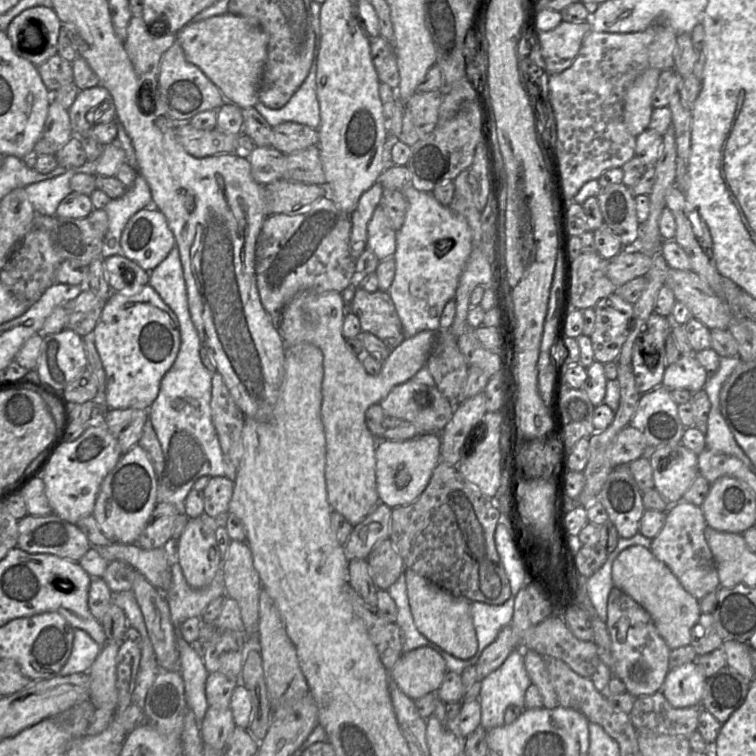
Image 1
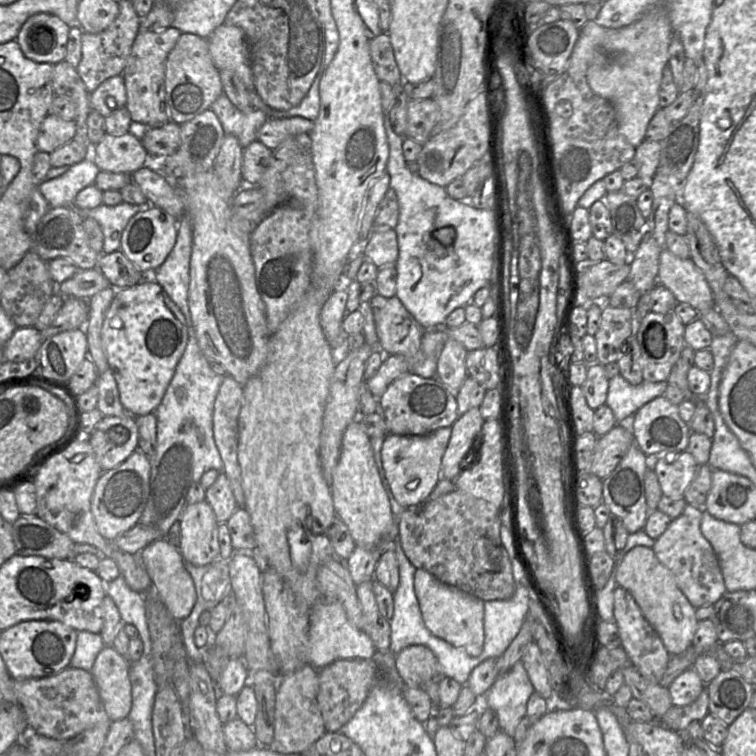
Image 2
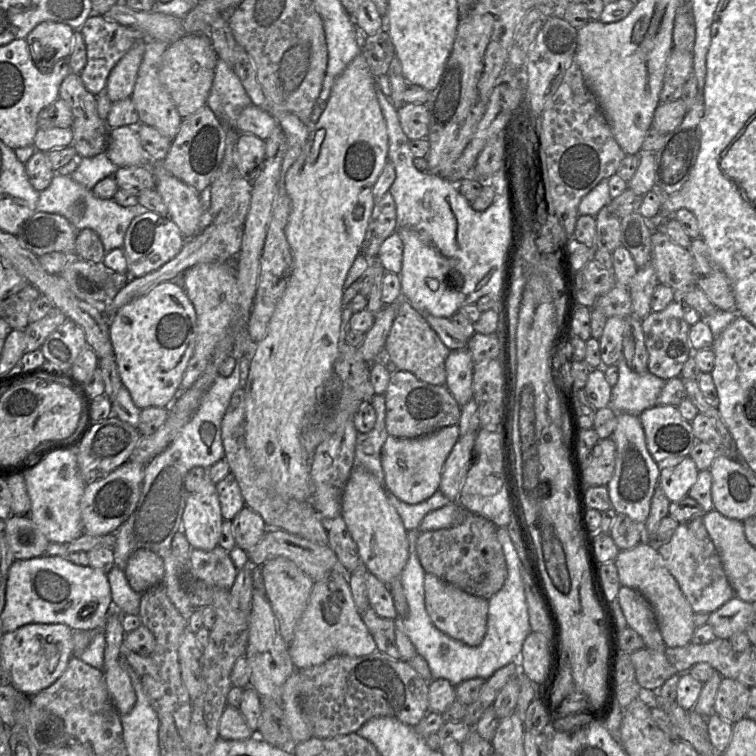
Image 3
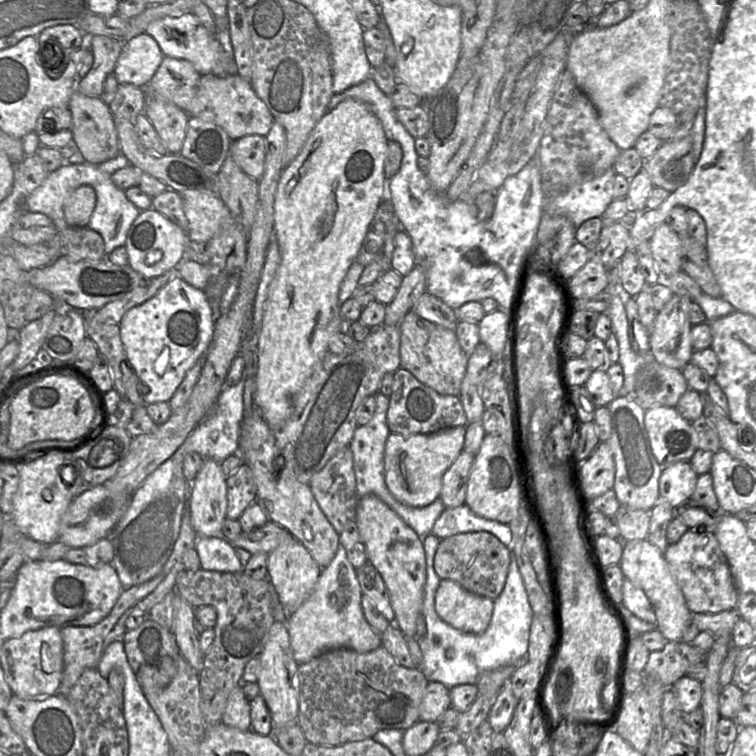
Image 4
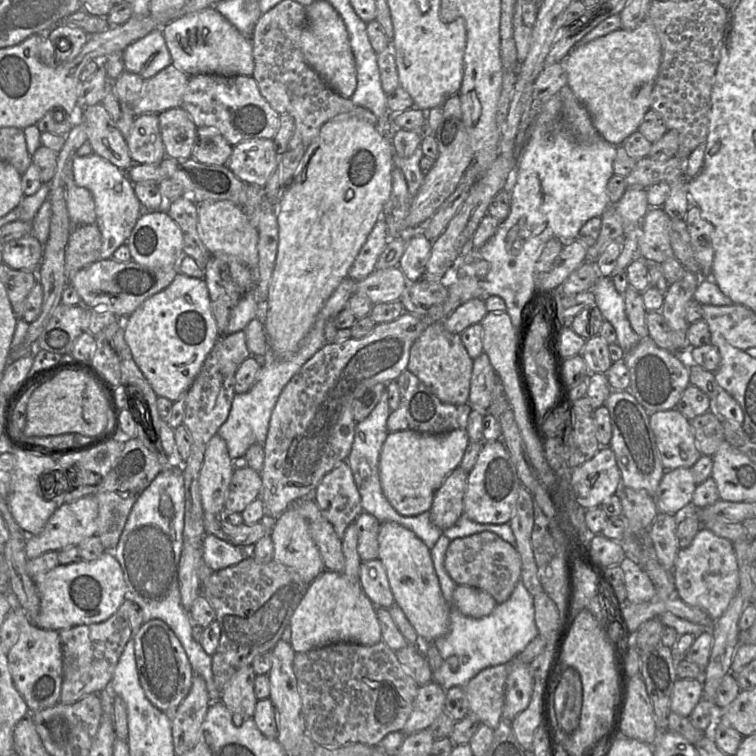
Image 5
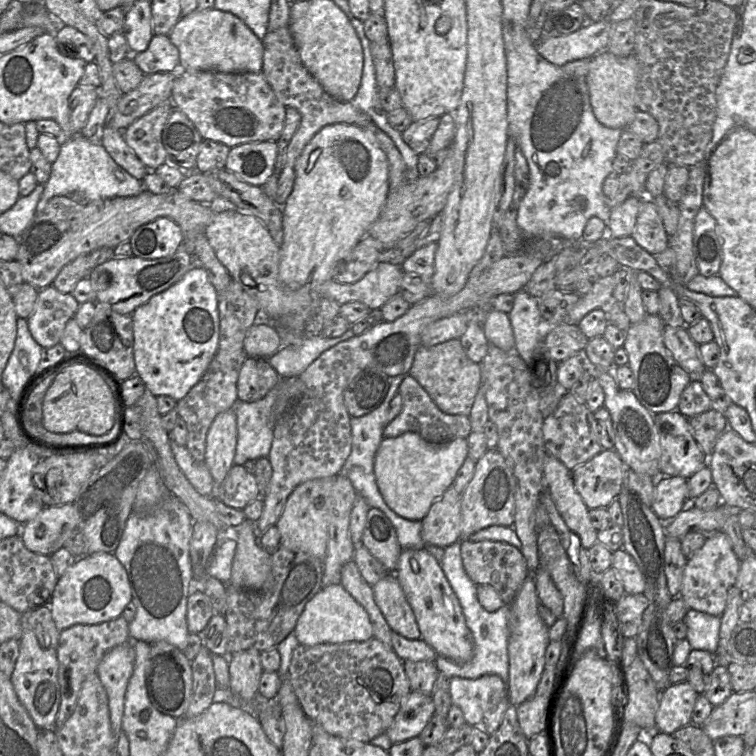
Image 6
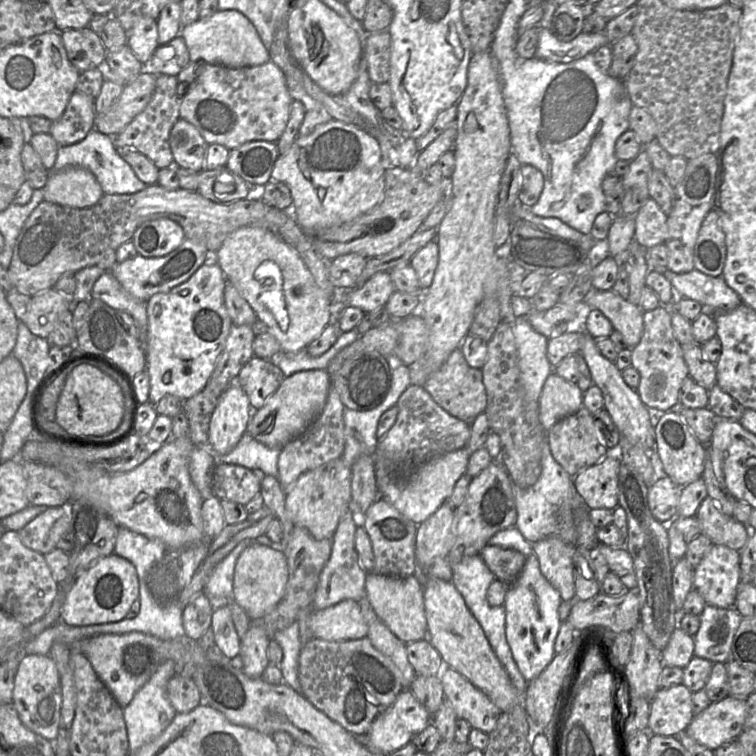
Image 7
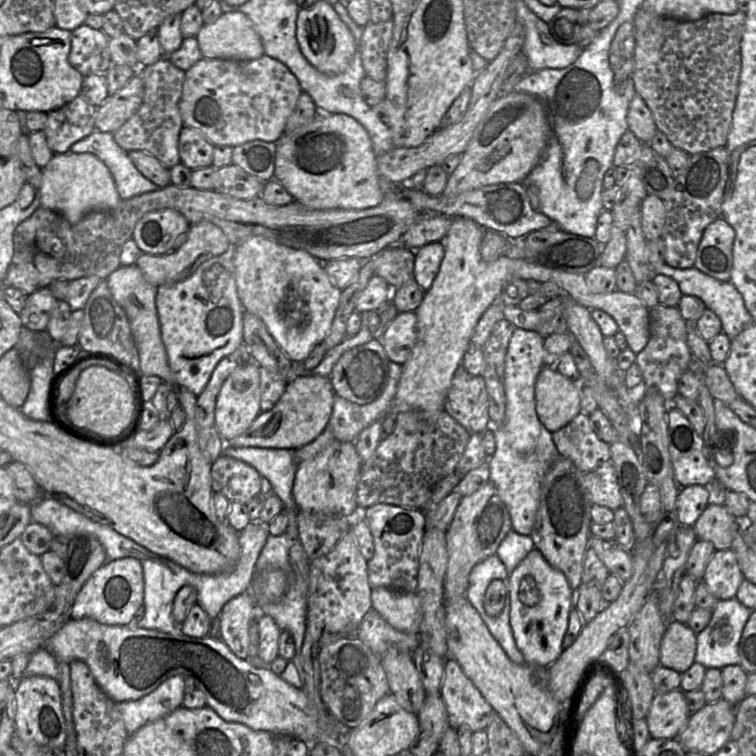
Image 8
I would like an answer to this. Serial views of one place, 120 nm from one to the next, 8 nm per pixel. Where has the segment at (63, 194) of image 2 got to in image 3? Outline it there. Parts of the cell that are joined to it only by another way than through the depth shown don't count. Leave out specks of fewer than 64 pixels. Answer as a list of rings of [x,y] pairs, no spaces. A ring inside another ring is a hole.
[[[103,152],[94,157],[82,158],[70,177],[85,188],[92,189],[99,181],[113,176],[118,168]]]

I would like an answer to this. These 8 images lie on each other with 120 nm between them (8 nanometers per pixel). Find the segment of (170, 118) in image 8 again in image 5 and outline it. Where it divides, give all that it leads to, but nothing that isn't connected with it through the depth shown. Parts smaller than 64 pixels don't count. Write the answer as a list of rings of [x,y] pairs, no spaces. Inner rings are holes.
[[[145,113],[134,117],[126,137],[133,163],[158,164],[165,156],[159,131],[158,113]]]

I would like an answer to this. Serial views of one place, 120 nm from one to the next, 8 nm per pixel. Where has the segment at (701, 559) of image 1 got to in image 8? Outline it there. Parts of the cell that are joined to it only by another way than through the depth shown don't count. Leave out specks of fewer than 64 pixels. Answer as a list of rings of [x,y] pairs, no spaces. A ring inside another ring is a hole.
[[[728,549],[716,550],[701,581],[718,600],[729,600],[736,598],[743,579],[736,555]]]

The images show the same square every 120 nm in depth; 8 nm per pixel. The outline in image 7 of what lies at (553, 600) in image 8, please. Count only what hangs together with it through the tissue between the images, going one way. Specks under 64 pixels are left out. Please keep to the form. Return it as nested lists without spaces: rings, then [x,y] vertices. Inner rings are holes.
[[[534,553],[527,557],[518,578],[507,586],[503,604],[506,609],[506,639],[521,674],[530,682],[541,674],[556,655],[554,643],[562,623],[558,612],[562,599],[559,591],[541,573]]]

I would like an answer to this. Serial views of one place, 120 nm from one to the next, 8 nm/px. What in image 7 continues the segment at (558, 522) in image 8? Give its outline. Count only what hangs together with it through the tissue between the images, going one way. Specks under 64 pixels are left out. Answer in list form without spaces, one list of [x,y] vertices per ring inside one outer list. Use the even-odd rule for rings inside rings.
[[[547,537],[533,544],[543,576],[556,588],[562,601],[575,599],[575,575],[573,556],[577,546],[558,537]]]

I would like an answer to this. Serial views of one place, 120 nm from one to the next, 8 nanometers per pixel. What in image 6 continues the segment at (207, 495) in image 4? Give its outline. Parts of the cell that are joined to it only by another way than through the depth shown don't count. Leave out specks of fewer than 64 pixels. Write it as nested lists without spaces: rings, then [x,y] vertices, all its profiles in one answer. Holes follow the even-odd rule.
[[[231,408],[216,416],[207,436],[204,464],[219,486],[234,465],[237,445],[237,418]]]

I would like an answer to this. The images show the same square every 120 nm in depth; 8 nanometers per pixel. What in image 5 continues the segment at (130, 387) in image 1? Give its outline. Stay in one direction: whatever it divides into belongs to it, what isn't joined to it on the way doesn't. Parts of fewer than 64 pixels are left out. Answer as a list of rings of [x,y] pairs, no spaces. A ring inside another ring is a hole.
[[[178,273],[163,290],[155,293],[123,320],[123,337],[133,361],[158,397],[172,402],[185,394],[198,375],[208,353],[218,340],[217,325],[211,313],[207,286],[202,279]]]

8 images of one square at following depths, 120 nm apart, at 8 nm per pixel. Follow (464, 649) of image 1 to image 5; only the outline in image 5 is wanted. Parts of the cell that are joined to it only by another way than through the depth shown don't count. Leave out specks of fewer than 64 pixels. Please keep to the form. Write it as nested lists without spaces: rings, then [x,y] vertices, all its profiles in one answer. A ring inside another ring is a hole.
[[[457,585],[453,603],[465,616],[479,619],[488,616],[498,603],[487,592],[464,585]]]

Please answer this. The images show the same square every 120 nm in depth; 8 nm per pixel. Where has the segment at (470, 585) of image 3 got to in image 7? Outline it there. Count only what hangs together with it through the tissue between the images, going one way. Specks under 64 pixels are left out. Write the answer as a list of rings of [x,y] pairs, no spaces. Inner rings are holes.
[[[487,544],[478,554],[495,578],[511,585],[522,572],[527,557],[521,552]]]

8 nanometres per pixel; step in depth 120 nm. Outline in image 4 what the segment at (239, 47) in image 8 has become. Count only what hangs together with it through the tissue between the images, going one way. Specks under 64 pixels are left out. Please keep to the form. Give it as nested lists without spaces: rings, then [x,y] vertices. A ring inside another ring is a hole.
[[[185,13],[177,17],[163,17],[148,24],[145,33],[152,36],[160,47],[164,56],[179,58],[189,61],[201,75],[231,75],[235,73],[234,52],[233,58],[228,56],[217,38],[212,35],[192,13]]]

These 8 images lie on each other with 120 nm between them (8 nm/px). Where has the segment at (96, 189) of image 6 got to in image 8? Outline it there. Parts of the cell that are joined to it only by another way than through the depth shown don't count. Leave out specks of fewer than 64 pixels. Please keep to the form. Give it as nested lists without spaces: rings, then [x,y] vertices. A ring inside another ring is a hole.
[[[94,130],[88,137],[78,141],[71,148],[72,153],[90,153],[101,160],[110,170],[121,199],[129,199],[158,190],[156,184],[144,177],[120,147],[113,133]]]

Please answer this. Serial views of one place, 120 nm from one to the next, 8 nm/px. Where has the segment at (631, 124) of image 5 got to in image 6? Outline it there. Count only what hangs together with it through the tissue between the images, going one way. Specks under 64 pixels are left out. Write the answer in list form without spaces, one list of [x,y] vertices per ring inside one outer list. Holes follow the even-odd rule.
[[[607,50],[596,54],[591,58],[585,79],[596,119],[608,128],[626,129],[638,111],[639,64],[634,53],[625,57],[615,56]]]

